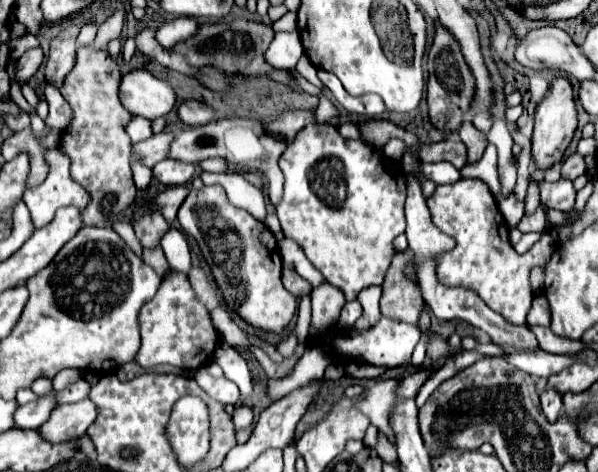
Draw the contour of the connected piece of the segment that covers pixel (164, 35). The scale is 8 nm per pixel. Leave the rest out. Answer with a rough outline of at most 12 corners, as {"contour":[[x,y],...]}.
{"contour":[[172,19],[158,29],[162,47],[188,39],[196,19]]}

